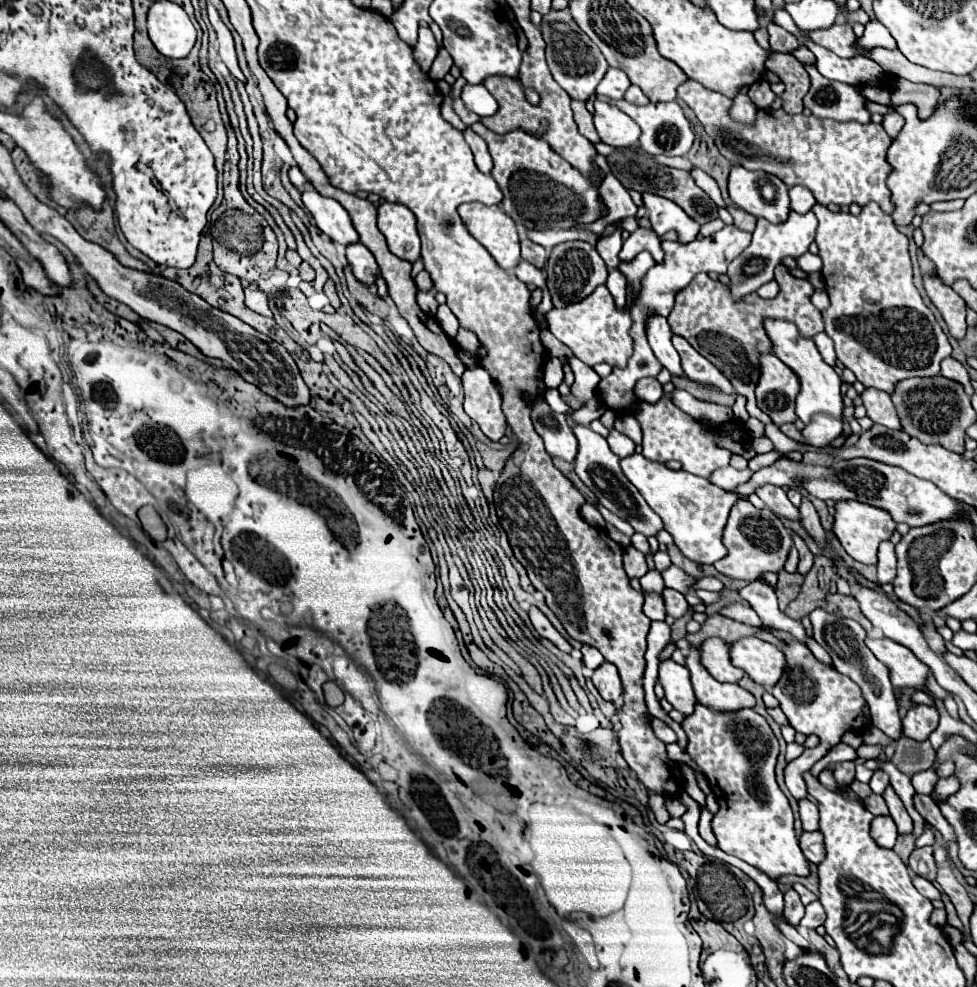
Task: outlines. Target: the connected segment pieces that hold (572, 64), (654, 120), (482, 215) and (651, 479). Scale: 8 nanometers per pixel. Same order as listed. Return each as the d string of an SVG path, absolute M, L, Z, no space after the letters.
M550 11L544 15L540 31L546 41L546 61L554 81L576 101L588 101L594 93L598 83L604 79L608 71L608 63L594 41L580 31L568 11Z
M620 99L620 101L612 101L620 111L624 111L626 115L630 115L642 129L642 137L640 137L640 147L652 155L686 155L694 143L694 133L690 129L688 119L684 117L684 111L680 109L680 105L676 101L668 101L668 103L648 103L644 107L635 105Z
M478 201L462 203L458 207L458 215L462 217L470 235L486 247L502 269L514 271L518 267L522 261L518 229L498 205L484 205Z
M640 453L620 459L620 467L628 481L638 487L646 503L658 513L664 529L674 537L674 543L688 559L700 565L712 565L726 555L726 547L722 545L722 533L730 509L743 497L740 493L720 489L708 479L696 477L688 471L672 471L666 465L652 463Z

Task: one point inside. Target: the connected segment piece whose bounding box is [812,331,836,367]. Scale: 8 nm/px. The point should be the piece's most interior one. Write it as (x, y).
(823, 342)

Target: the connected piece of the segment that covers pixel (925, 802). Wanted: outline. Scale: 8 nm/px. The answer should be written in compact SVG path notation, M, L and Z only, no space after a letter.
M914 795L914 807L924 817L924 821L928 821L930 825L934 825L942 833L944 841L954 841L956 839L952 827L948 825L948 821L942 817L938 805L932 803L932 799L928 795Z

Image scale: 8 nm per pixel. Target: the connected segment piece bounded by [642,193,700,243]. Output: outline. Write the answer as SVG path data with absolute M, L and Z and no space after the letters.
M642 193L642 201L644 207L648 209L648 219L658 235L666 235L668 231L674 231L680 243L688 243L696 239L700 225L692 223L692 219L688 219L688 215L684 215L684 211L676 207L676 203L652 193Z

